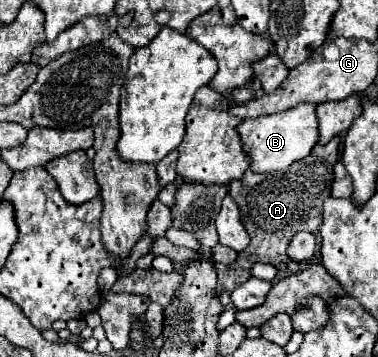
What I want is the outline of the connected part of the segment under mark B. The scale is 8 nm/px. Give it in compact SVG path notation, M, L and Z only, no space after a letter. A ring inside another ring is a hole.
M303 103L303 105L291 107L283 113L263 115L263 117L255 117L255 119L243 119L237 125L237 131L241 135L245 151L251 157L251 171L265 173L265 171L287 169L291 163L309 155L311 147L319 139L319 123L315 117L315 109L317 109L317 105Z

